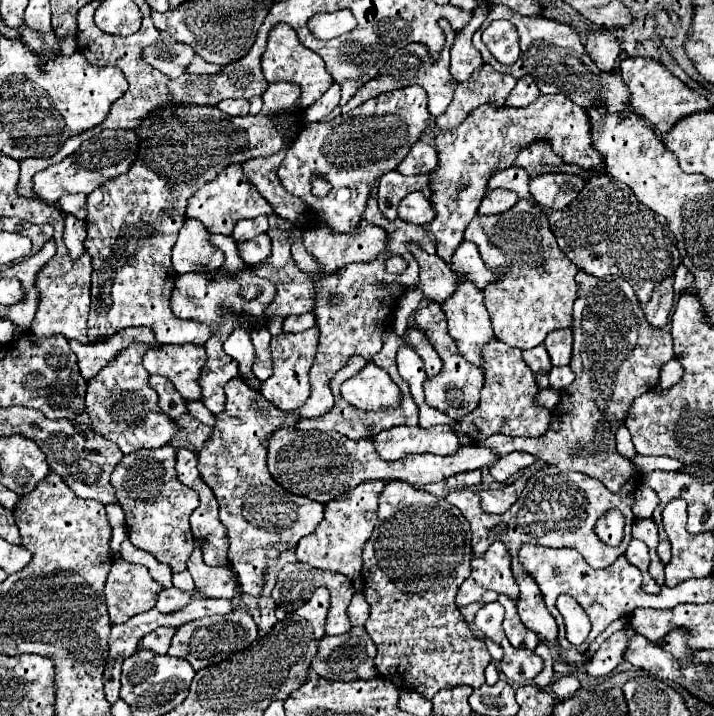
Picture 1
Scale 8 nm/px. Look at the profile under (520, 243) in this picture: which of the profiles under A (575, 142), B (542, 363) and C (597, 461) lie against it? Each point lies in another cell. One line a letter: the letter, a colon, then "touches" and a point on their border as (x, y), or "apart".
A: touches (468, 224)
B: touches (532, 347)
C: touches (575, 299)

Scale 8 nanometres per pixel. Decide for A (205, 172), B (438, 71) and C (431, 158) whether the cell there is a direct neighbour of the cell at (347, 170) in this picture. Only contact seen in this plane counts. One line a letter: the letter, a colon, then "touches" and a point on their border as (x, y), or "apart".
A: touches (299, 133)
B: touches (397, 89)
C: touches (406, 154)

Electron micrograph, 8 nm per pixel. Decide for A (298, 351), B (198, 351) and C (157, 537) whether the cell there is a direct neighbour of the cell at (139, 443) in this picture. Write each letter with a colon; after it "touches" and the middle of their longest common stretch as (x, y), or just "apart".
A: apart
B: touches (143, 356)
C: touches (146, 448)

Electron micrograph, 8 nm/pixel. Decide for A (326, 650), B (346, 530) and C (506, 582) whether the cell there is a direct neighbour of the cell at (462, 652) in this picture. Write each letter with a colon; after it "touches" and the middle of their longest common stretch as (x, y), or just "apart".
A: touches (376, 650)
B: touches (373, 527)
C: touches (463, 581)

